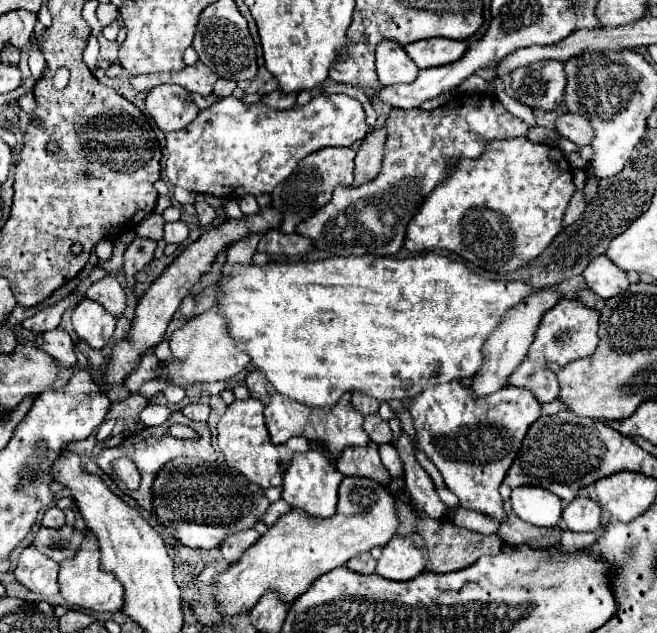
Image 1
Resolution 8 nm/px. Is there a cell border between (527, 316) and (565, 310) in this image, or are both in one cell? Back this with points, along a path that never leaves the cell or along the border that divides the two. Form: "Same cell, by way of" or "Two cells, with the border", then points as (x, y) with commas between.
Two cells, with the border (508, 383), (511, 374), (515, 372), (519, 364), (525, 359), (543, 314), (563, 298)

